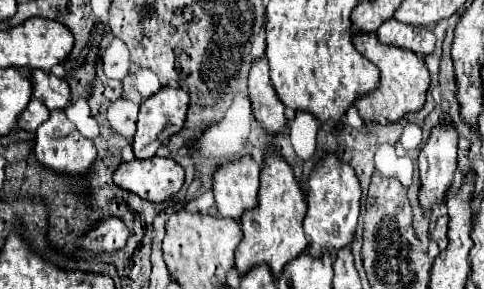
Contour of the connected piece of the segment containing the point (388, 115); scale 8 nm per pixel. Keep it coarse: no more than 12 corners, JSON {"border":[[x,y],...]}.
{"border":[[375,35],[353,45],[381,71],[355,103],[363,121],[397,123],[421,111],[425,61]]}

